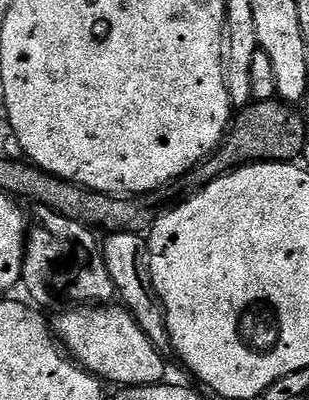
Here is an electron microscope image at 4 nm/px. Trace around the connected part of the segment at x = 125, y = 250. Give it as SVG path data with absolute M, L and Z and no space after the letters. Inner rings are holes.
M138 234L108 235L102 243L104 260L110 270L111 279L115 283L119 298L122 297L125 310L129 311L138 321L138 329L146 333L146 337L161 353L169 350L168 326L164 316L164 306L157 297L153 277L150 273L150 251L147 238Z

